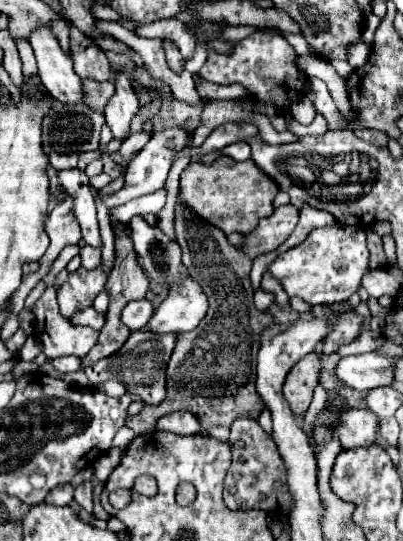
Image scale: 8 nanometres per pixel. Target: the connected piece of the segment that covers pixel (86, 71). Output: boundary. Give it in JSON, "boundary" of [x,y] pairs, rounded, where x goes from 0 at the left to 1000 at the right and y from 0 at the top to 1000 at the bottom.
{"boundary":[[[194,54],[174,57],[174,91],[179,91],[179,113],[184,128],[199,142],[218,142],[233,150],[273,150],[283,131],[273,124],[273,113],[263,98],[208,61],[194,61]]]}

